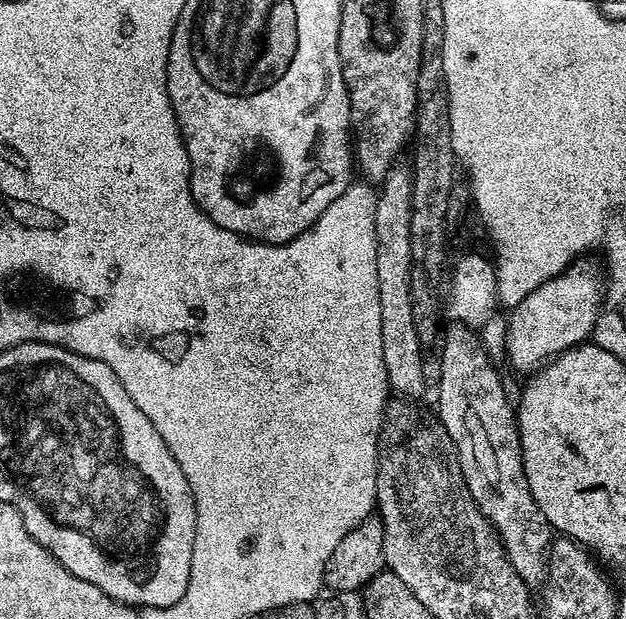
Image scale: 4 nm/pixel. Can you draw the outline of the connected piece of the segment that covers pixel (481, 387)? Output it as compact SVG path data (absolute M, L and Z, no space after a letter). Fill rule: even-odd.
M445 329L442 334L440 383L436 386L436 406L440 409L438 421L456 450L464 487L499 536L510 564L522 581L543 583L554 531L546 516L542 516L542 508L538 508L526 480L516 411L513 403L508 403L504 382L496 371L497 363L484 350L477 331L454 329Z

